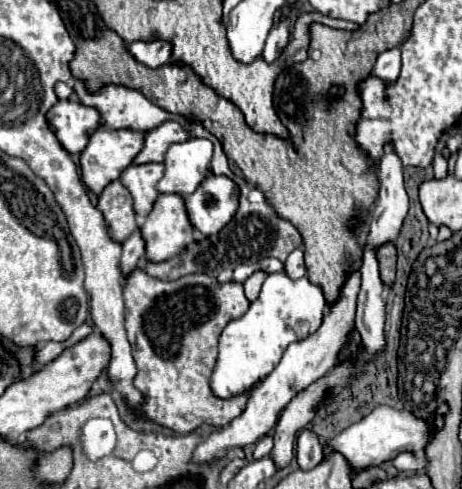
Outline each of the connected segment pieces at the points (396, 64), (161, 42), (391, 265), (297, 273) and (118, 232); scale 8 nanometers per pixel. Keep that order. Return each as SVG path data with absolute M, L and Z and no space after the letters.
M399 47L383 51L377 57L377 63L373 67L373 75L379 75L387 83L393 83L399 77L399 71L401 71L401 49Z
M153 39L153 41L135 41L129 47L129 53L141 61L147 67L161 67L171 59L173 45L165 39Z
M383 245L377 251L379 255L379 269L381 269L381 279L385 283L393 283L395 279L395 261L397 261L397 251L395 245Z
M295 249L287 261L285 261L285 271L291 279L301 279L305 273L307 273L307 267L305 267L305 261L303 261L303 251L301 249Z
M119 179L111 181L103 189L103 193L99 195L97 209L103 213L111 239L115 239L117 243L123 243L127 235L131 235L131 231L137 227L133 199Z

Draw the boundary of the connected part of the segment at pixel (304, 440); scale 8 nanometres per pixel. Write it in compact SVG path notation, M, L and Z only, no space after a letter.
M303 429L297 437L297 463L301 469L313 469L323 459L323 445L319 443L319 437Z

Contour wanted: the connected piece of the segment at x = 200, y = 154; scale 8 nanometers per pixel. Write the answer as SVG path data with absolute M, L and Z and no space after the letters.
M193 137L183 143L173 143L165 155L165 175L157 183L159 193L191 195L209 173L211 155L213 143L209 139Z

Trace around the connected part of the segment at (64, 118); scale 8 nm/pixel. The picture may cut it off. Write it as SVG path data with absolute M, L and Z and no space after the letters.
M59 101L49 109L47 121L67 153L81 153L101 125L101 113L83 103Z

